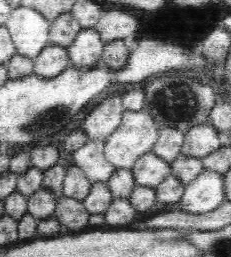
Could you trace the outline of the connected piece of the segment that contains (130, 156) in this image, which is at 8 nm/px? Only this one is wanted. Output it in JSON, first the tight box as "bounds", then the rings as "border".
{"bounds":[104,110,159,169],"border":[[[125,110],[121,125],[104,141],[107,161],[116,169],[132,169],[139,157],[153,150],[159,131],[154,117],[147,110]]]}

